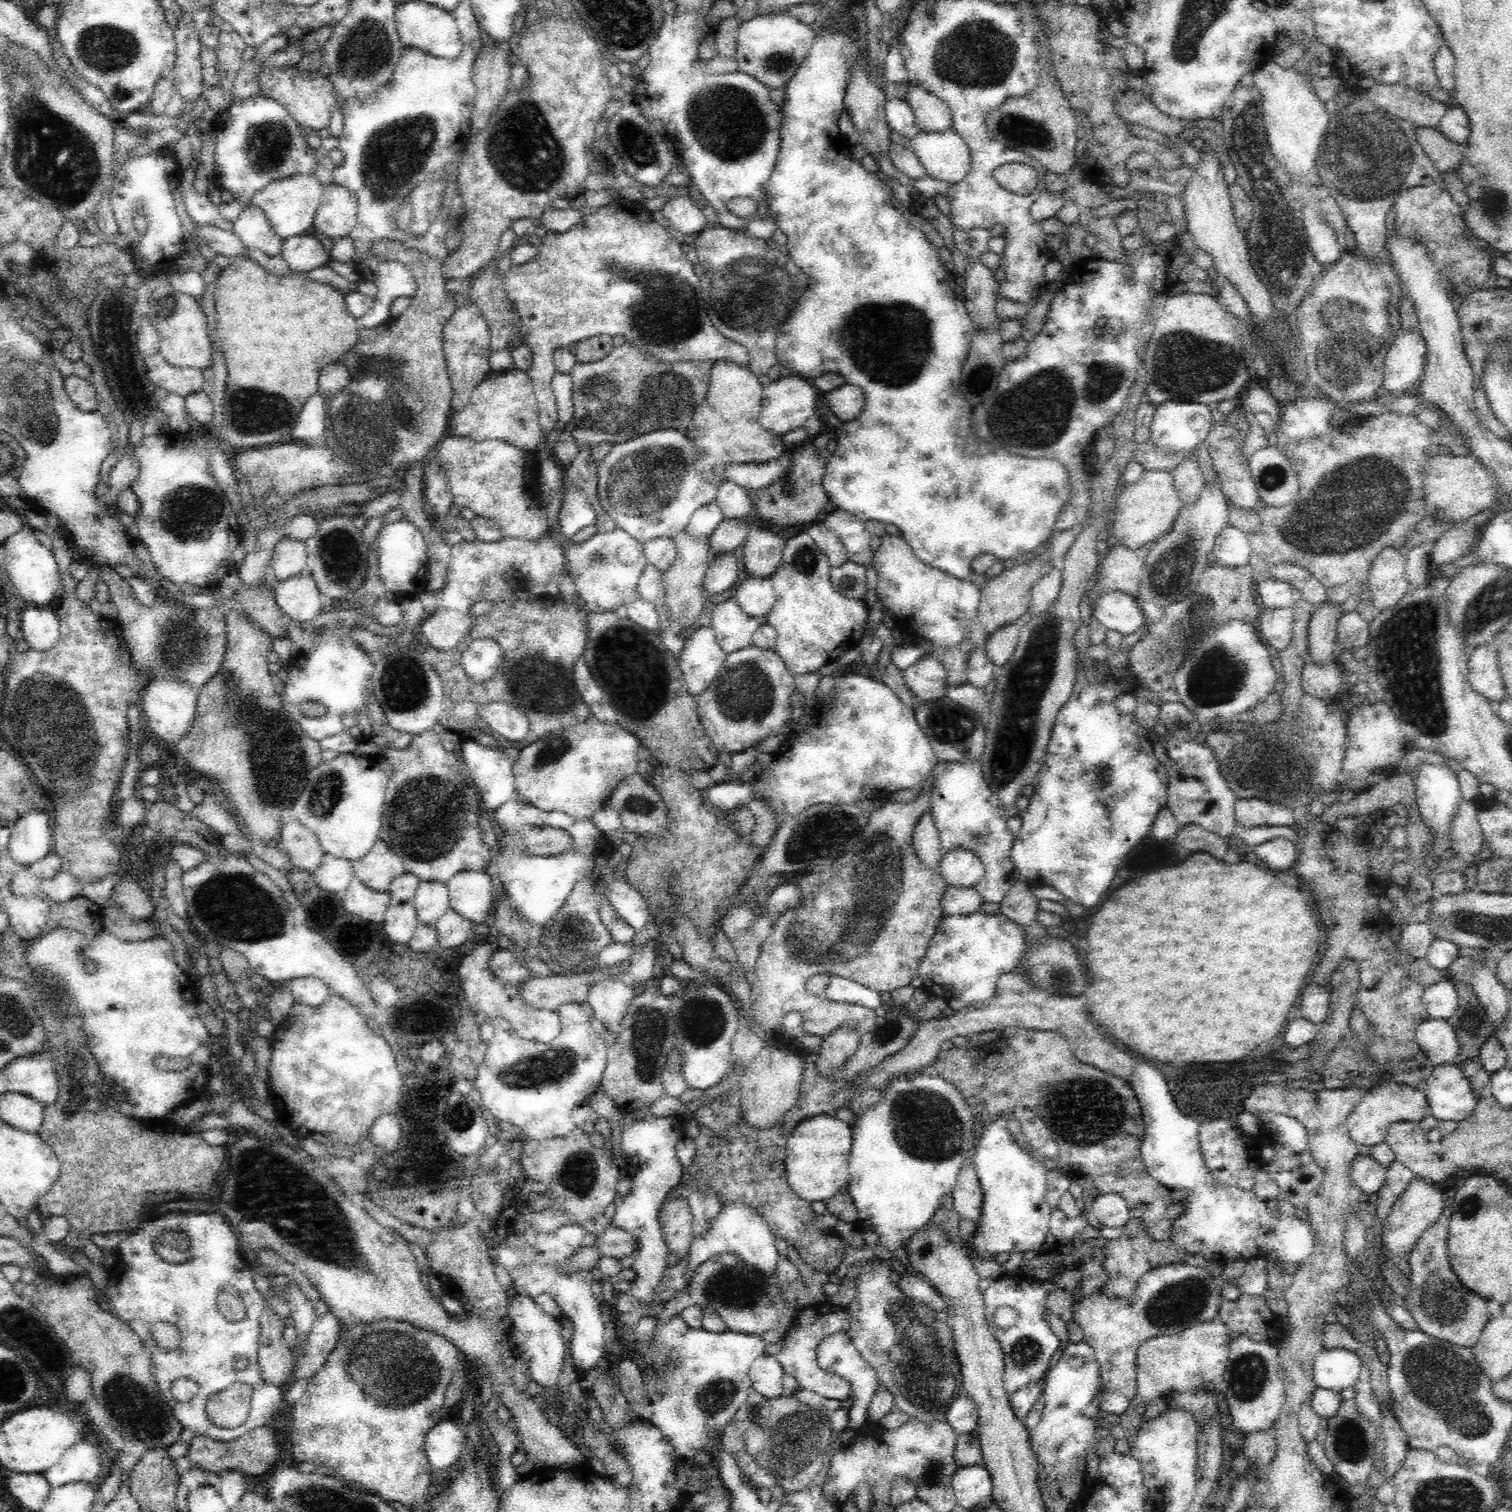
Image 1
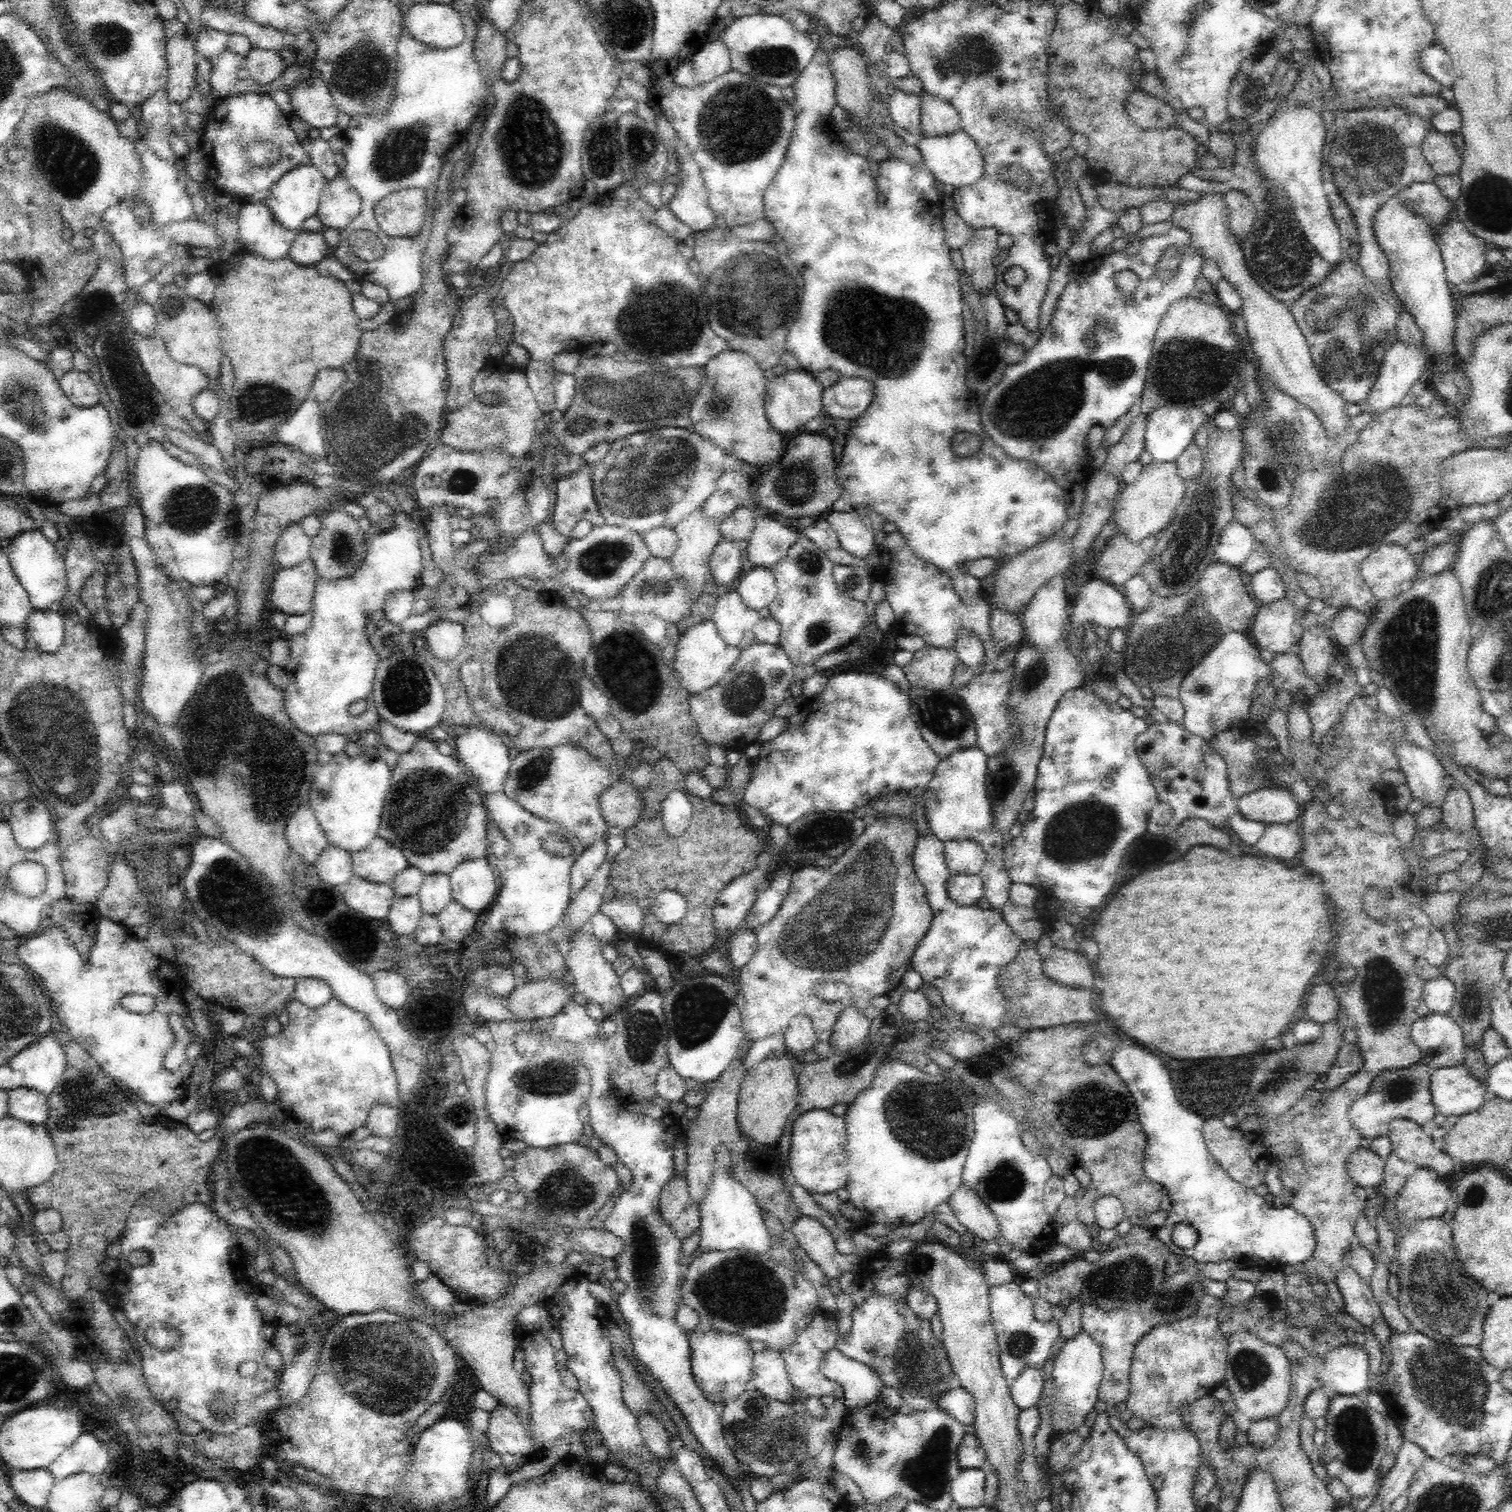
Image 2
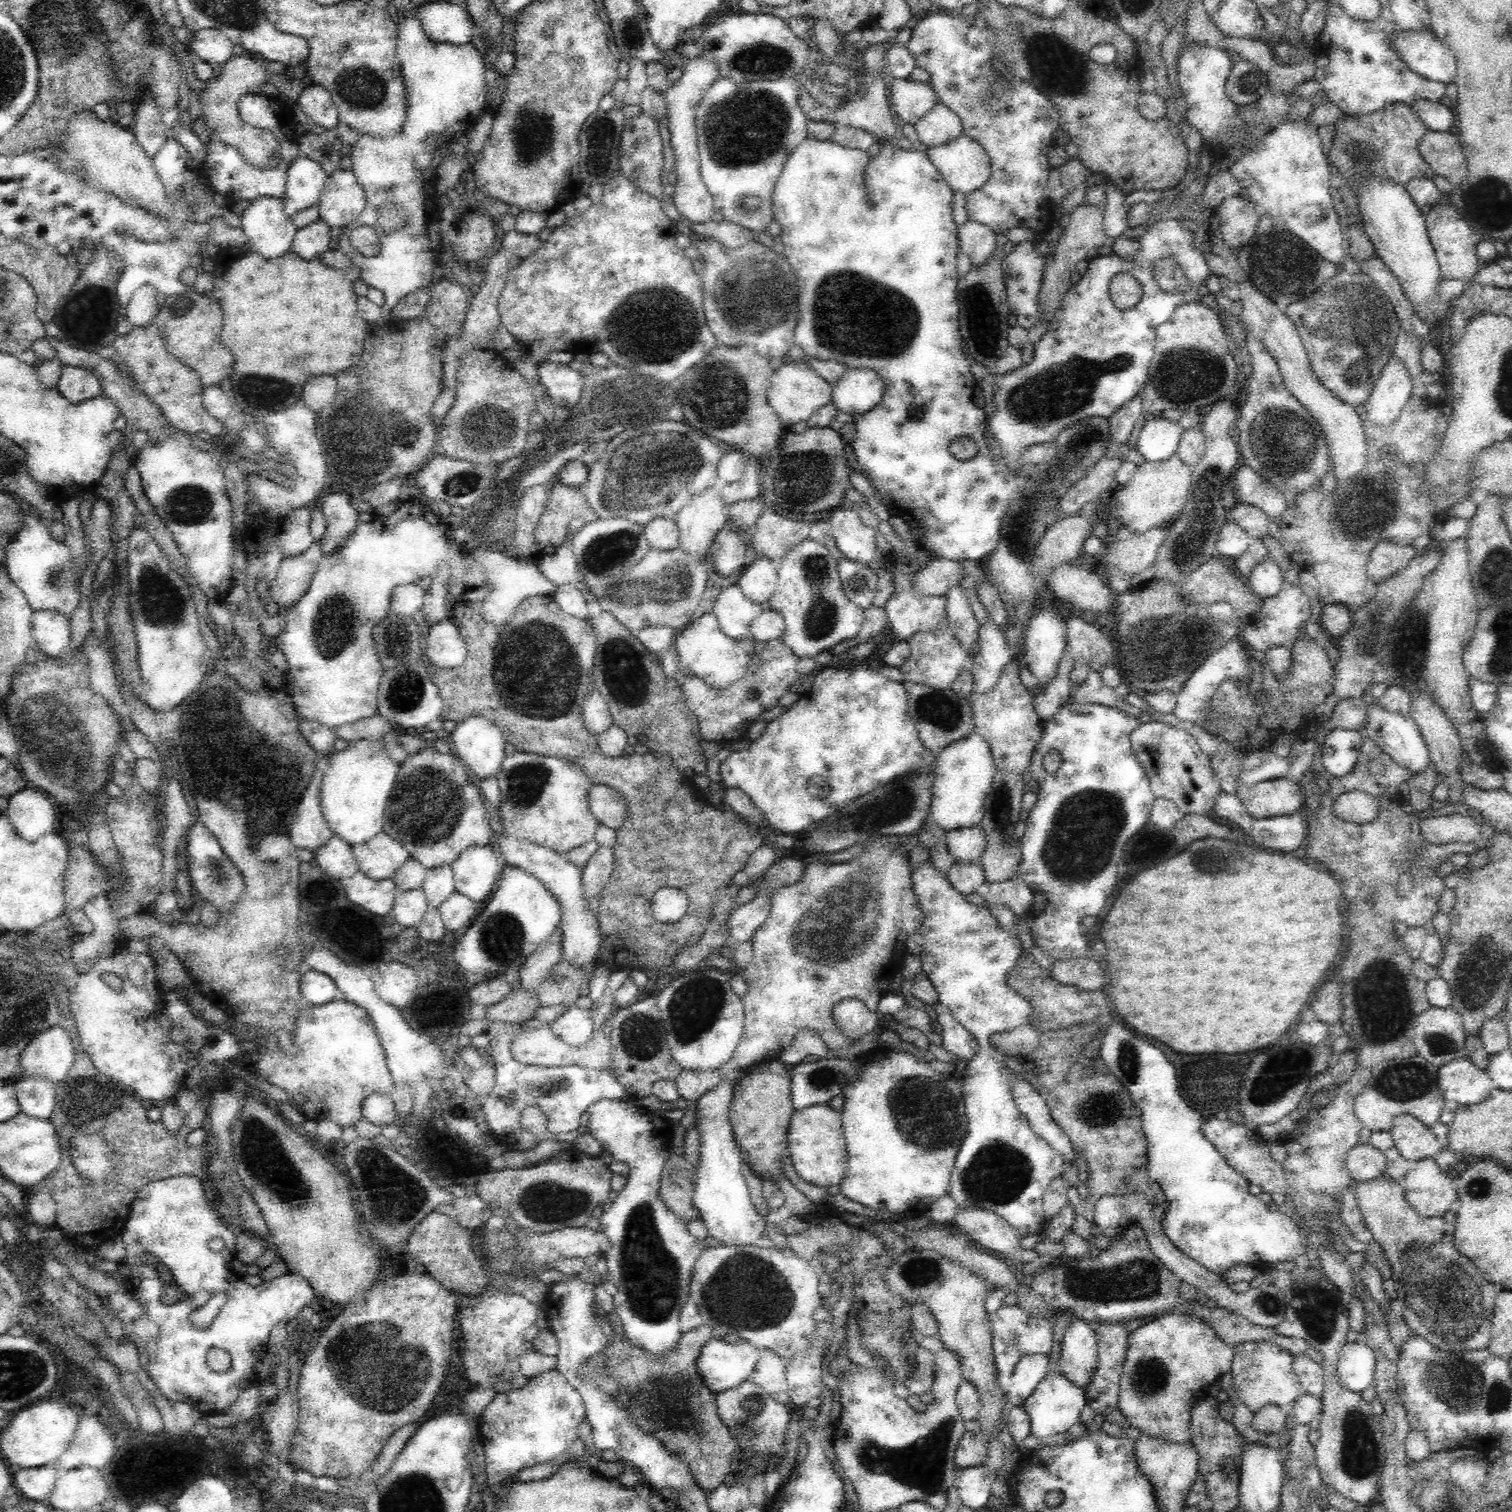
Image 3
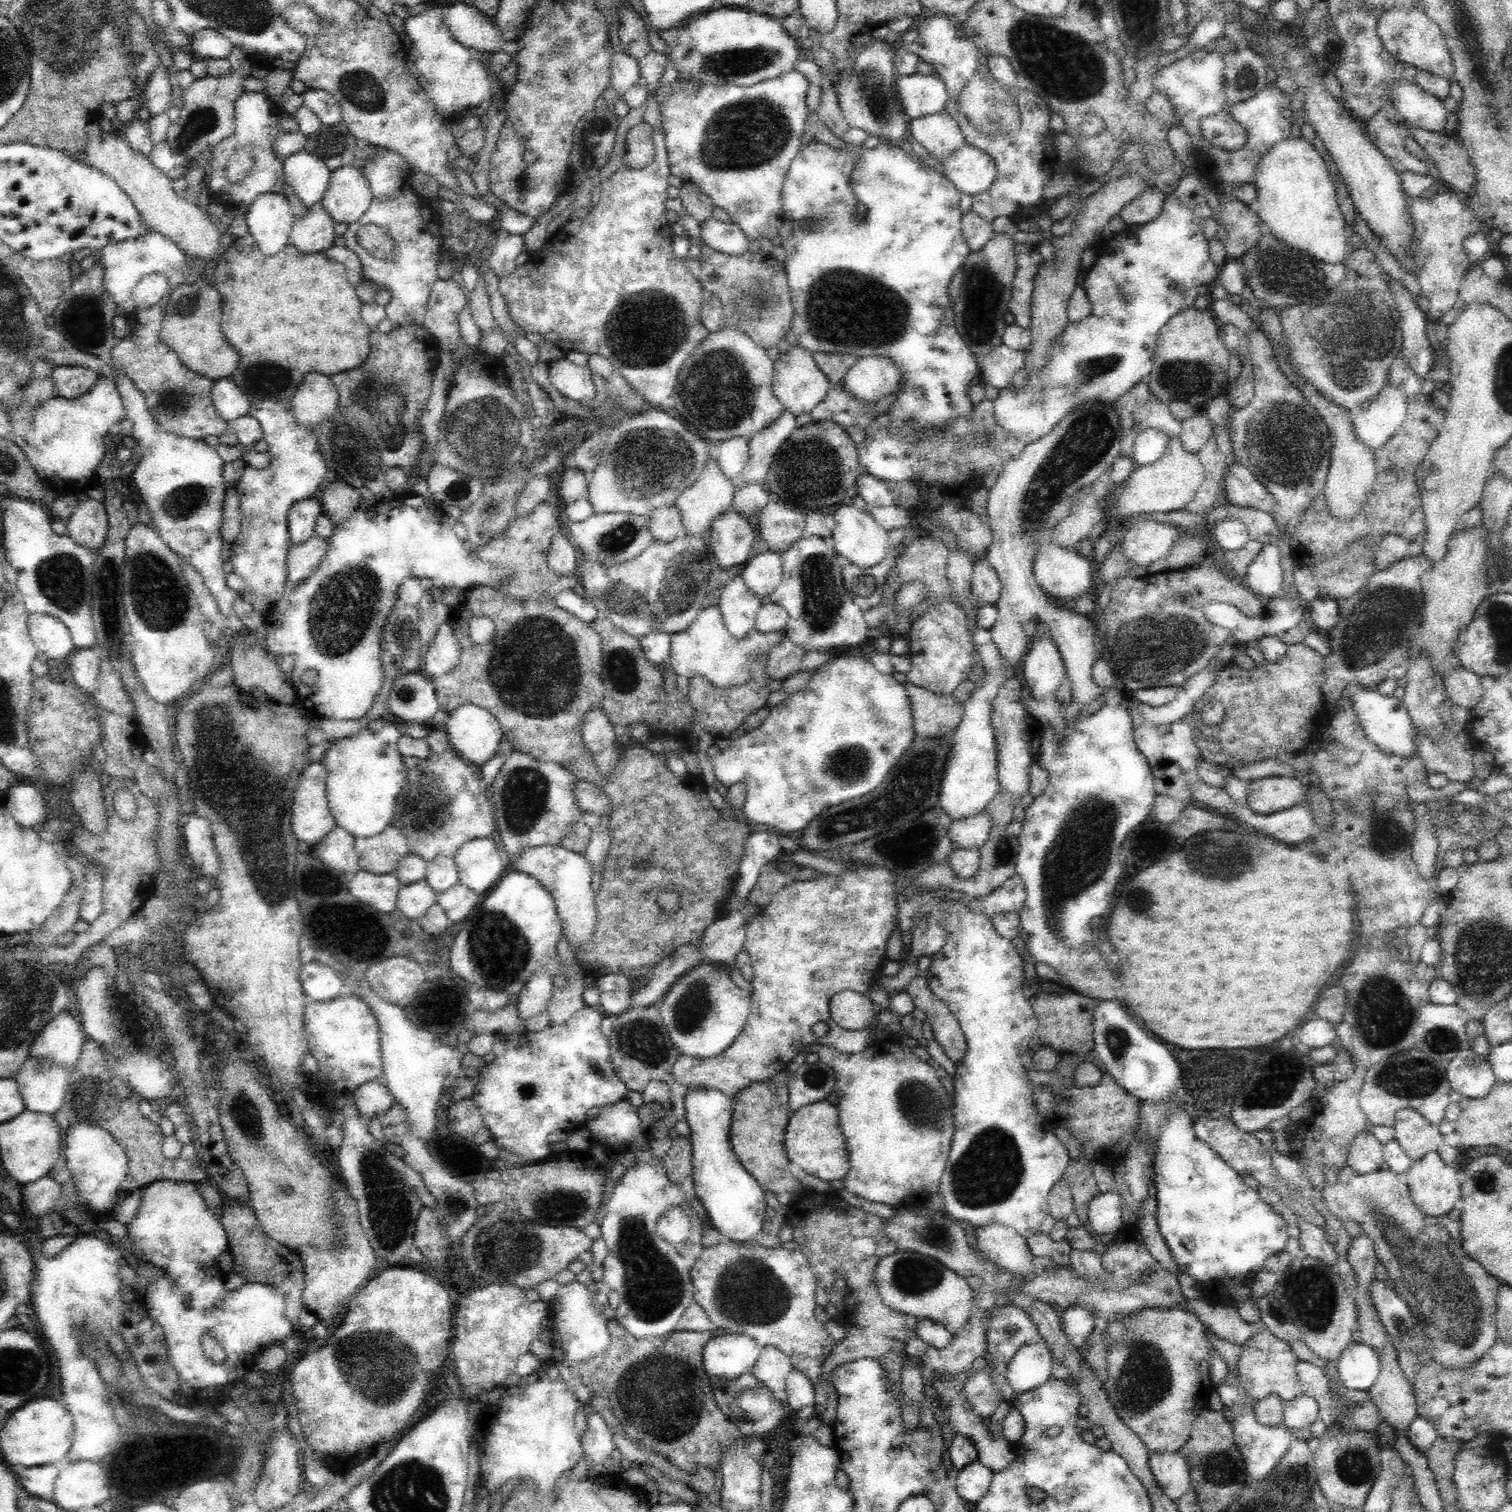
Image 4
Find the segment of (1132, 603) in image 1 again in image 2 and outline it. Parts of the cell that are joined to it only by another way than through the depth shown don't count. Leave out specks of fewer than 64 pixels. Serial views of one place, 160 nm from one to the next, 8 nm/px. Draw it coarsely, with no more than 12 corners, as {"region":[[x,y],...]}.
{"region":[[1084,584],[1070,609],[1070,647],[1086,622],[1126,631],[1132,610],[1122,589]]}

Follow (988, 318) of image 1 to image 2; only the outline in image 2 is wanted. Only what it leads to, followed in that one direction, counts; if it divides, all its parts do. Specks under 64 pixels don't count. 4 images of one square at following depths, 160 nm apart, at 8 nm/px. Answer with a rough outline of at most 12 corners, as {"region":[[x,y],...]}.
{"region":[[994,228],[962,245],[963,270],[978,292],[993,289],[999,249]]}

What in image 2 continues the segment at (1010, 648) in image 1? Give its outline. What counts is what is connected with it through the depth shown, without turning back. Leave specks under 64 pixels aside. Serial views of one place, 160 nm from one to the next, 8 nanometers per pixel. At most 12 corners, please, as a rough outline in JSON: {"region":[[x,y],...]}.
{"region":[[993,608],[989,627],[998,654],[1018,647],[1025,630],[1016,613]]}

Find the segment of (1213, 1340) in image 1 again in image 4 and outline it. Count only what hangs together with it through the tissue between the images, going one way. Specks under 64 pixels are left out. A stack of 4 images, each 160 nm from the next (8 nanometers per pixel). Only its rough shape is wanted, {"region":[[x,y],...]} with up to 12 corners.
{"region":[[1198,1315],[1108,1322],[1103,1384],[1149,1454],[1177,1452],[1208,1408]]}

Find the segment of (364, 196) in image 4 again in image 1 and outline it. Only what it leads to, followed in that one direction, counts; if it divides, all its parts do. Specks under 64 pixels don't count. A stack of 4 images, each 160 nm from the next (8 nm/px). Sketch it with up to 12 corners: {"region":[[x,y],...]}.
{"region":[[323,185],[313,230],[338,240],[356,223],[356,195]]}

